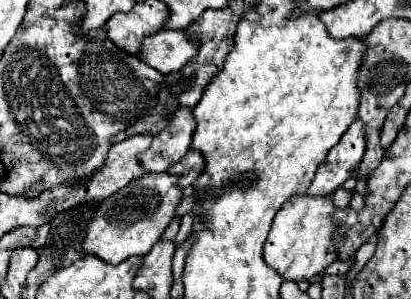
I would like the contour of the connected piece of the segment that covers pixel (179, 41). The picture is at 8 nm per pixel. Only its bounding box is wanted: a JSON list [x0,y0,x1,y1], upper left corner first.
[138,31,198,73]

